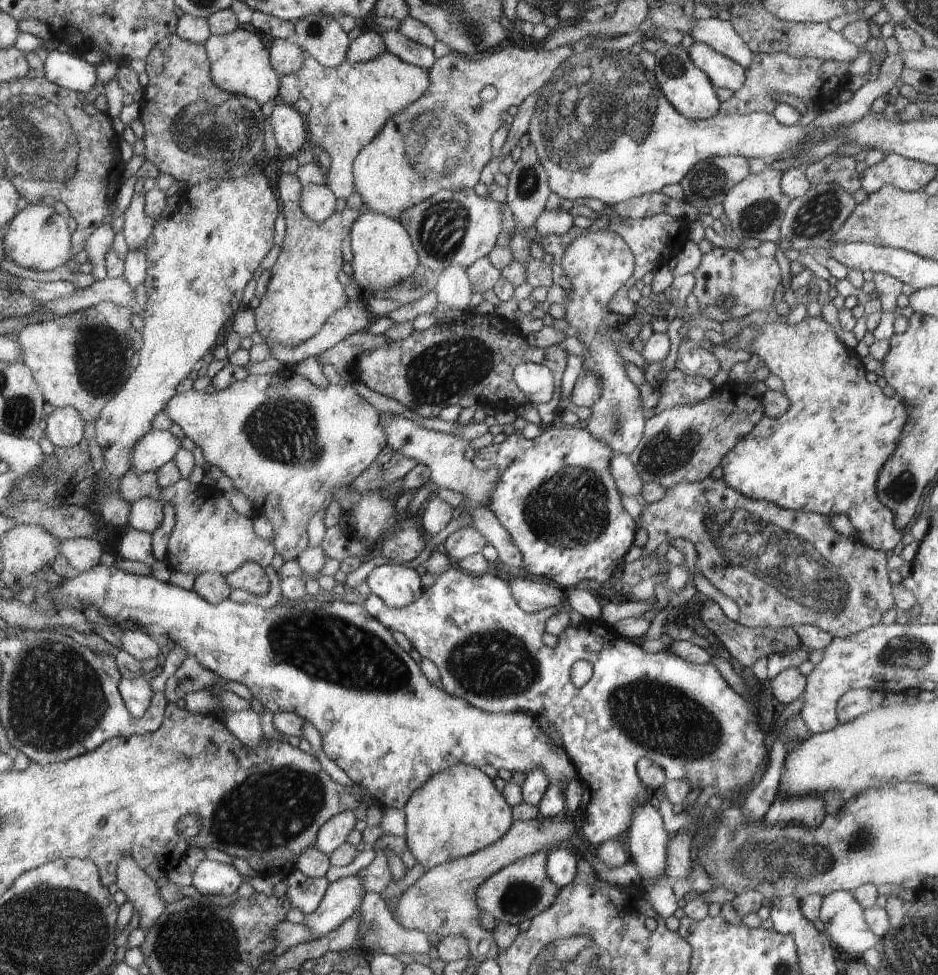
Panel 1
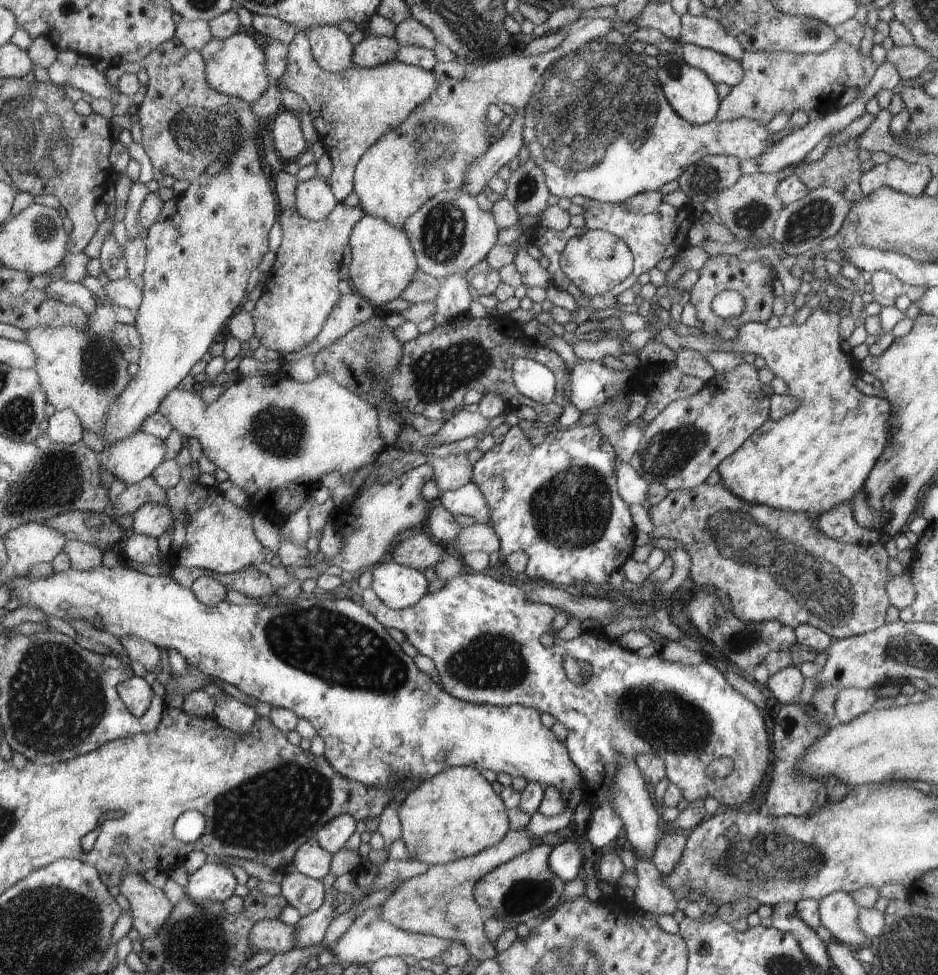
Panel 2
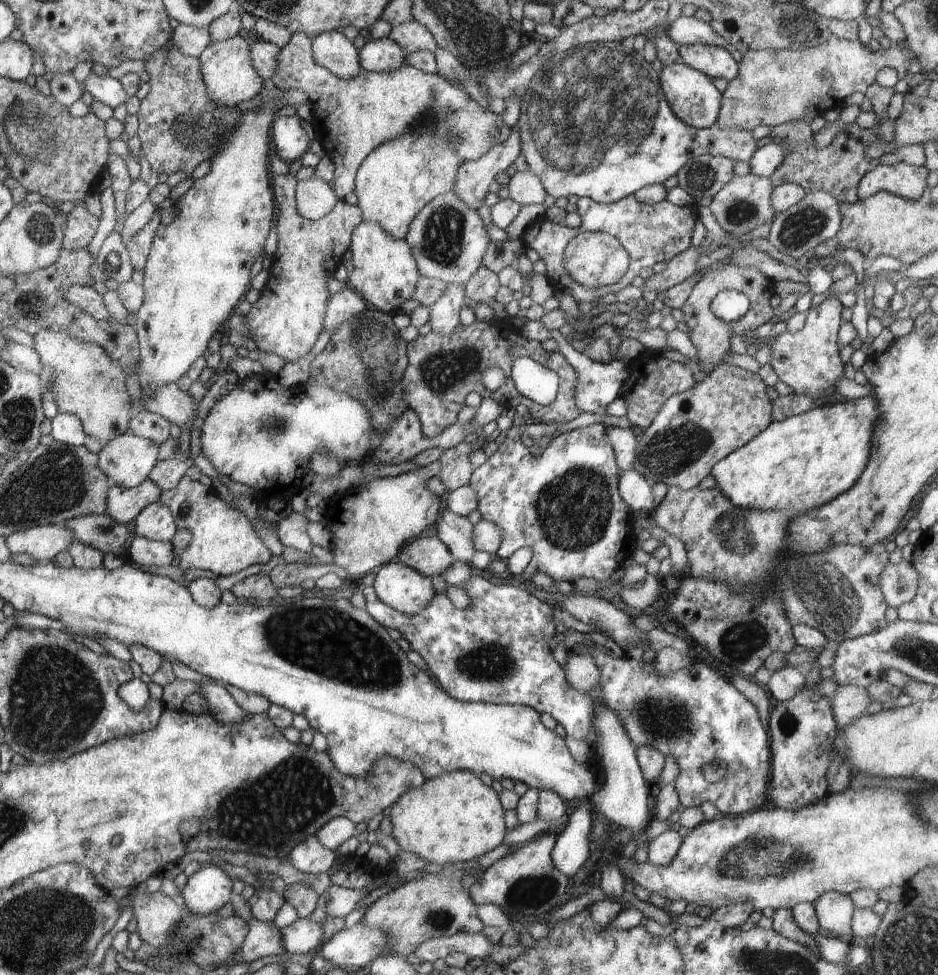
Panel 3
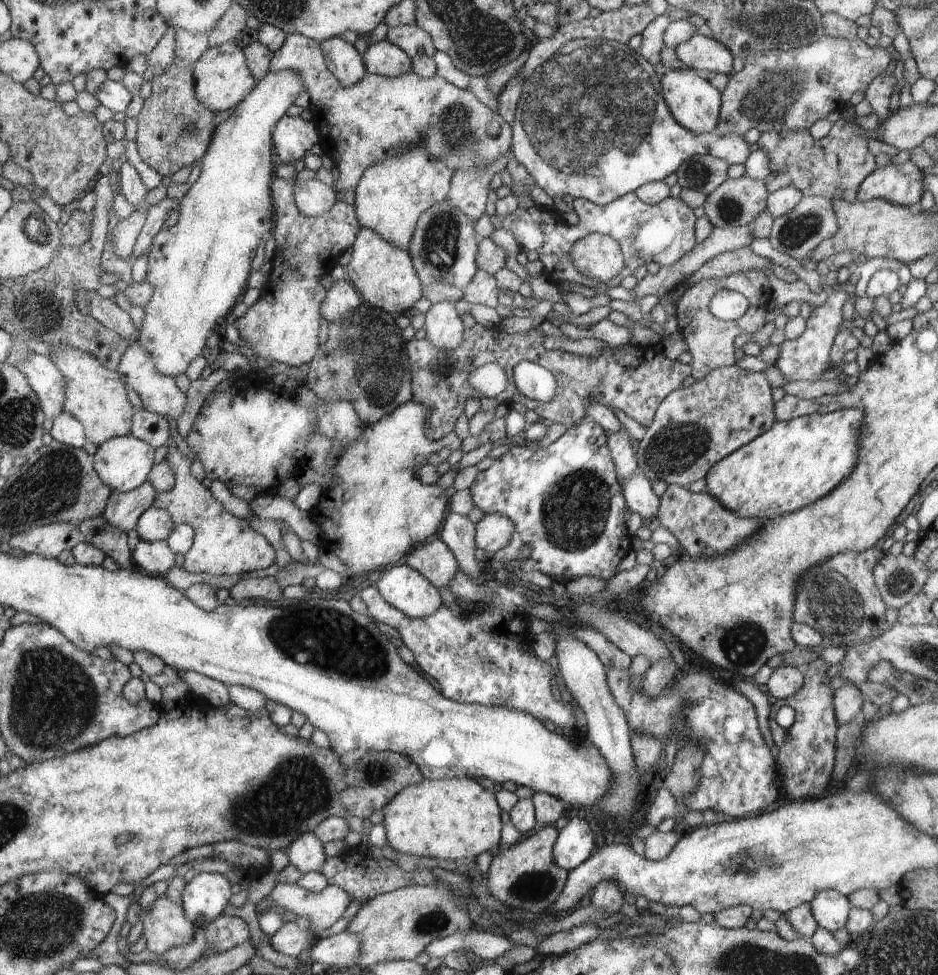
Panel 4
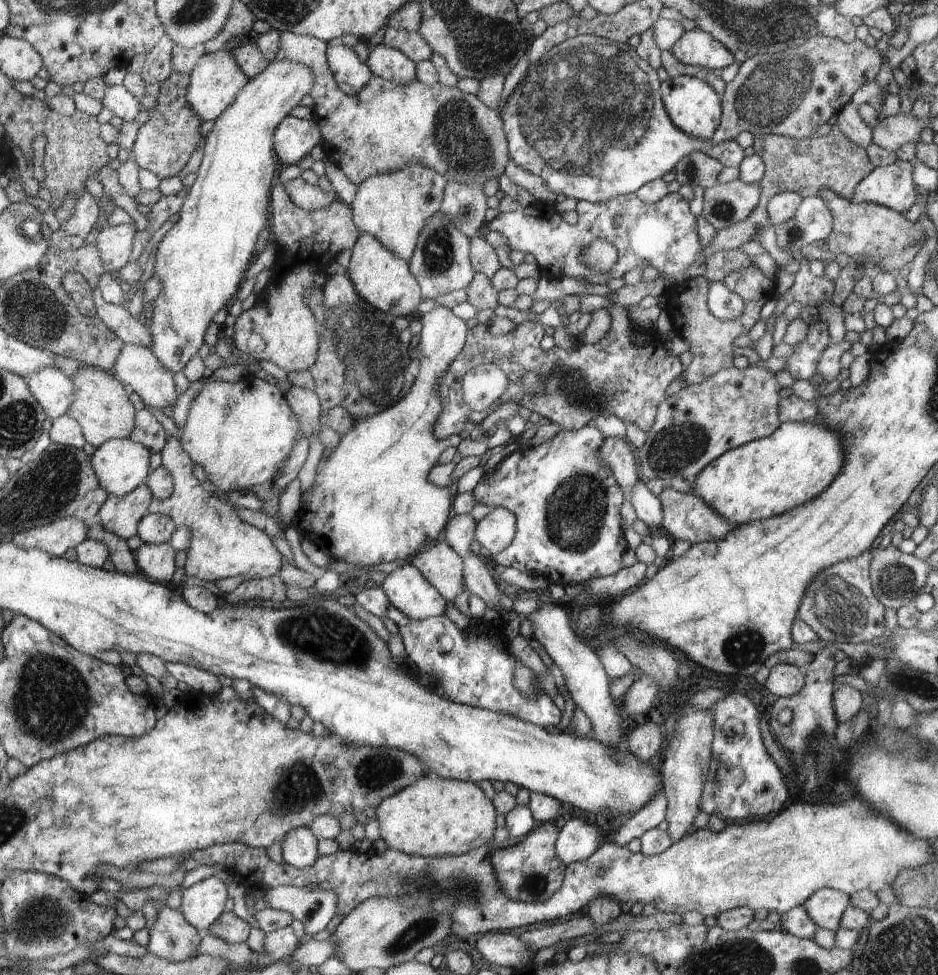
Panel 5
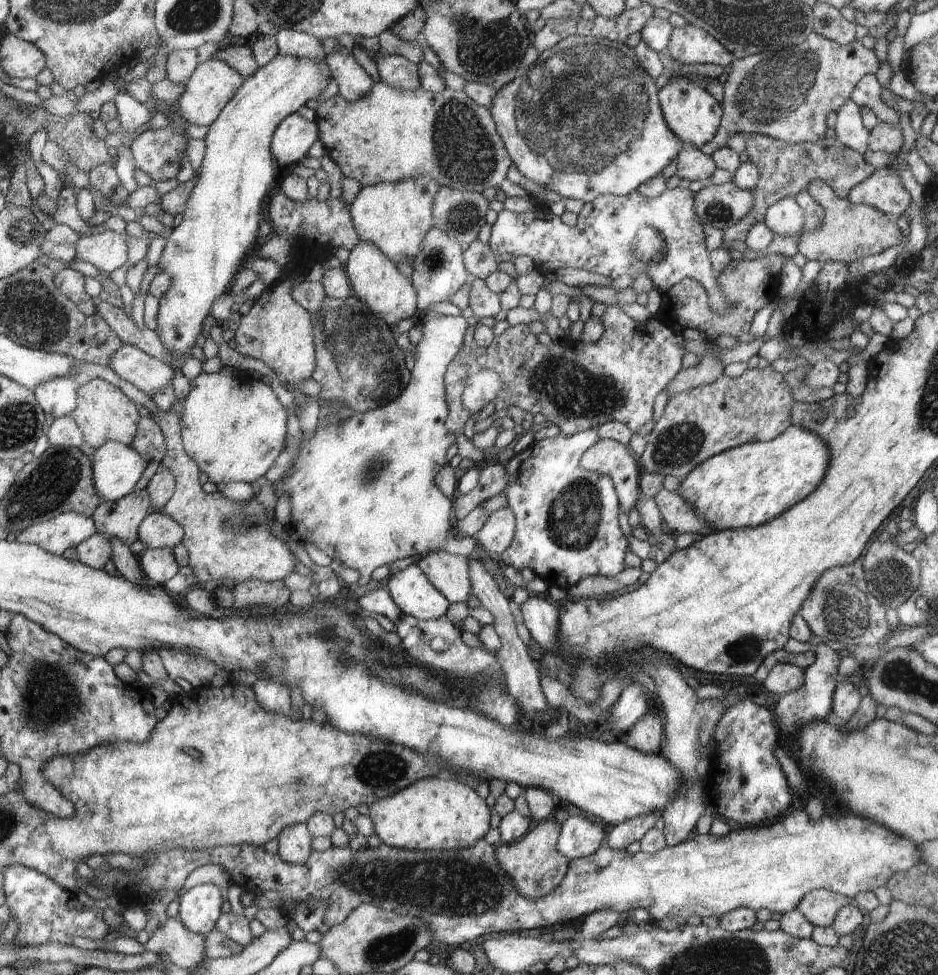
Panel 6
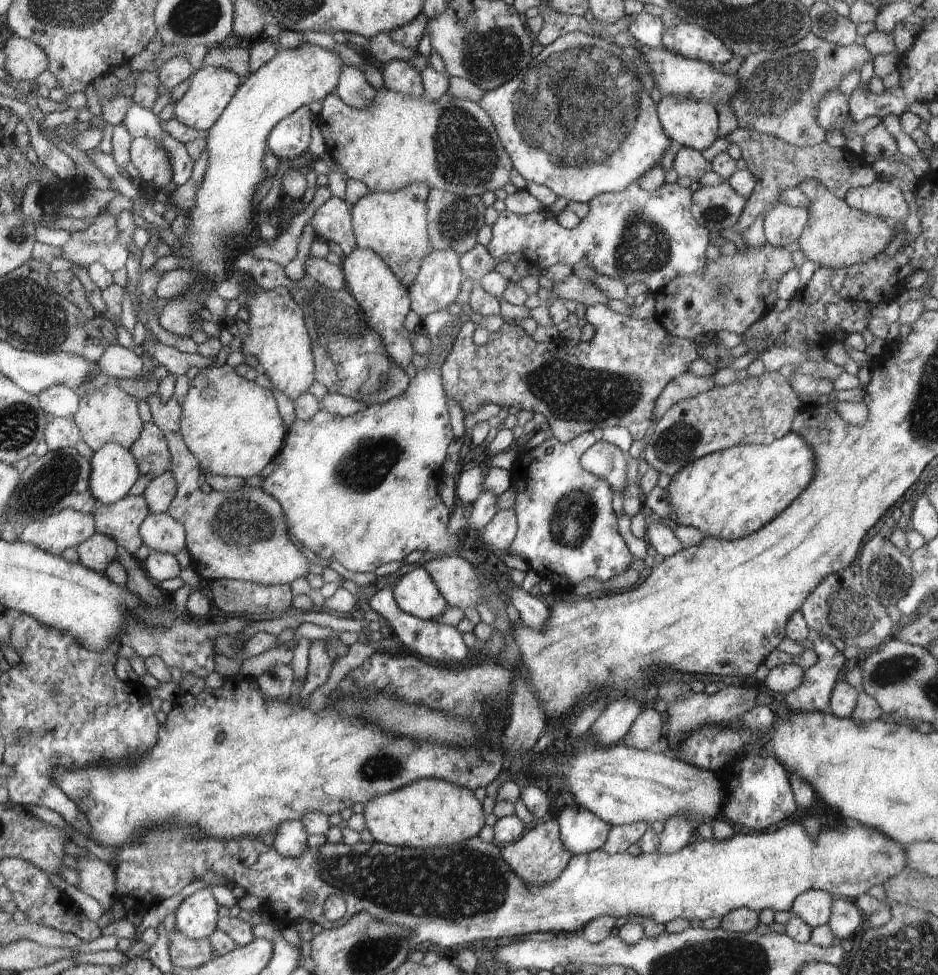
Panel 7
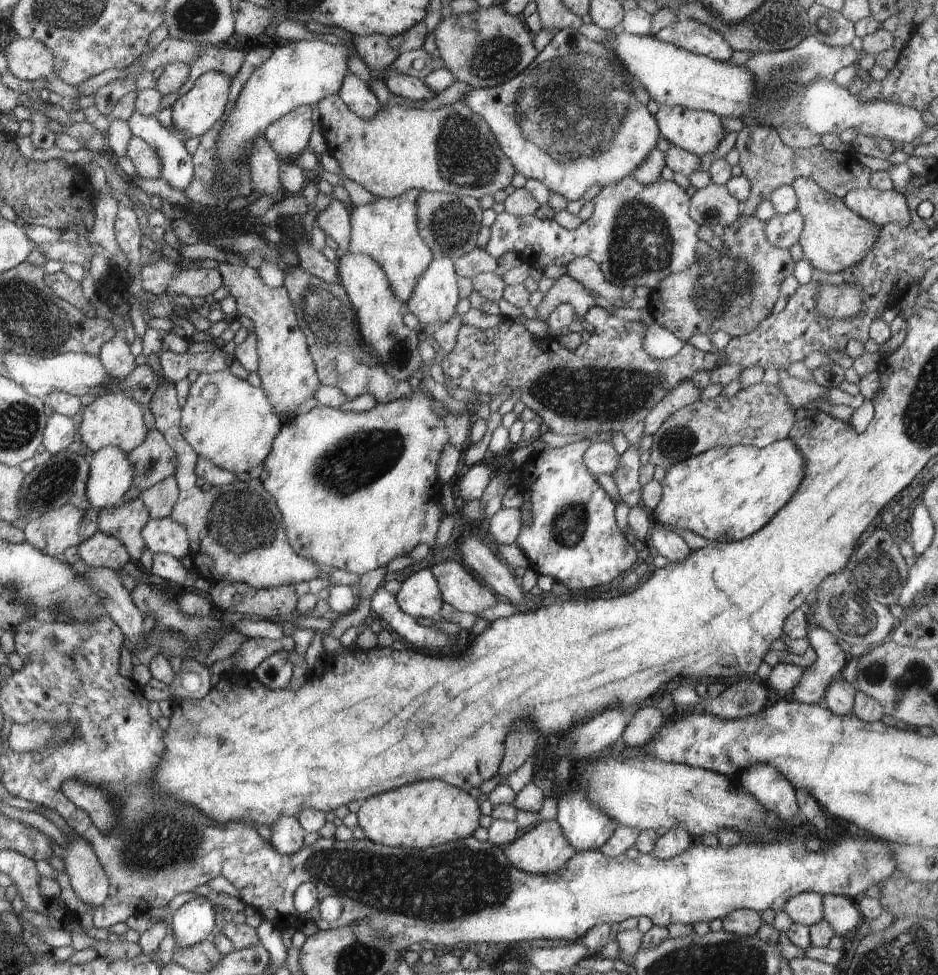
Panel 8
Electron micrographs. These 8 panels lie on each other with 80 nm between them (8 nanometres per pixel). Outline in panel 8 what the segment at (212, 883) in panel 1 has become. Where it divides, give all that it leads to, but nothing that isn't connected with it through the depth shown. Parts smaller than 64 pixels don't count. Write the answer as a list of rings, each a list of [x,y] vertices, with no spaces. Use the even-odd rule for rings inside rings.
[[[202,895],[195,896],[182,906],[173,910],[173,936],[178,944],[191,947],[208,939],[214,928],[216,912],[212,904]]]

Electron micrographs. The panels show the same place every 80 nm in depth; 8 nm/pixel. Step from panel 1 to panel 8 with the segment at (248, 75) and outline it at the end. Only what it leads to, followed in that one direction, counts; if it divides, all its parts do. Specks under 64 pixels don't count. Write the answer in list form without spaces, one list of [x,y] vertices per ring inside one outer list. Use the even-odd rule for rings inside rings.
[[[205,72],[199,76],[194,86],[182,96],[177,96],[171,104],[172,122],[178,134],[188,139],[201,137],[210,130],[226,112],[230,100],[232,77],[219,72]]]

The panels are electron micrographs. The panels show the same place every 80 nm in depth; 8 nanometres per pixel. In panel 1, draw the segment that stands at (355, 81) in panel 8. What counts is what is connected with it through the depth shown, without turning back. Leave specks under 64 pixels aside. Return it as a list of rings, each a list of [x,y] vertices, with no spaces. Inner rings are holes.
[[[312,15],[295,22],[295,42],[306,54],[330,68],[343,64],[351,46],[342,26],[326,15]]]

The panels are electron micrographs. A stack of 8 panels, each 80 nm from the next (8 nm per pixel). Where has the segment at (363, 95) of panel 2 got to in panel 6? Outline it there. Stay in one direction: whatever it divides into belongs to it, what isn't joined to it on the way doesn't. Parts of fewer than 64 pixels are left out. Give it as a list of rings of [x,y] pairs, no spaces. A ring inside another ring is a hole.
[[[279,29],[275,34],[281,55],[297,57],[310,57],[317,61],[326,58],[324,48],[316,35],[293,31],[292,29]],[[380,81],[356,102],[349,103],[337,94],[321,103],[315,110],[315,121],[320,127],[320,140],[326,154],[338,164],[343,176],[356,178],[364,187],[427,176],[442,188],[481,193],[486,188],[498,188],[500,182],[506,180],[506,172],[512,166],[494,115],[488,107],[480,106],[464,91],[450,87],[438,94],[422,88],[409,91]]]

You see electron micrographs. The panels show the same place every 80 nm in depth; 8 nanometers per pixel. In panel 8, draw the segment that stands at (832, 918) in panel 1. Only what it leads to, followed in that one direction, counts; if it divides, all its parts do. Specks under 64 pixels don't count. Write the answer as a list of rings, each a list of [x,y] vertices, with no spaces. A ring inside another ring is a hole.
[[[810,891],[797,894],[782,905],[780,912],[786,912],[796,924],[811,927],[824,919],[822,897]]]

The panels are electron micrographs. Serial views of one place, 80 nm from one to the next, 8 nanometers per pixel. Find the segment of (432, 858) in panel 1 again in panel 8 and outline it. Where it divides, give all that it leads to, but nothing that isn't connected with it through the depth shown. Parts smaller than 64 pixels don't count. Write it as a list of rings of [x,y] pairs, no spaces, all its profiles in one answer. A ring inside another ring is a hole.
[[[440,779],[418,781],[360,802],[358,824],[365,838],[380,845],[424,850],[468,838],[478,828],[478,802]]]

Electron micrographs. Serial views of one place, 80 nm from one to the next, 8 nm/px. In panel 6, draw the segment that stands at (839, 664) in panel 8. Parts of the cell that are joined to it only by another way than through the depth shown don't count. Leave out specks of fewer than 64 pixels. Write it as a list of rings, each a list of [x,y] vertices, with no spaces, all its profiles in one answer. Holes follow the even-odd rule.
[[[820,643],[812,651],[815,653],[815,661],[804,669],[805,679],[802,686],[794,692],[782,695],[776,706],[773,715],[780,733],[790,736],[803,725],[817,720],[830,720],[832,718],[833,694],[837,683],[841,677],[838,675],[838,666],[842,659],[837,651],[833,650],[828,644]]]

